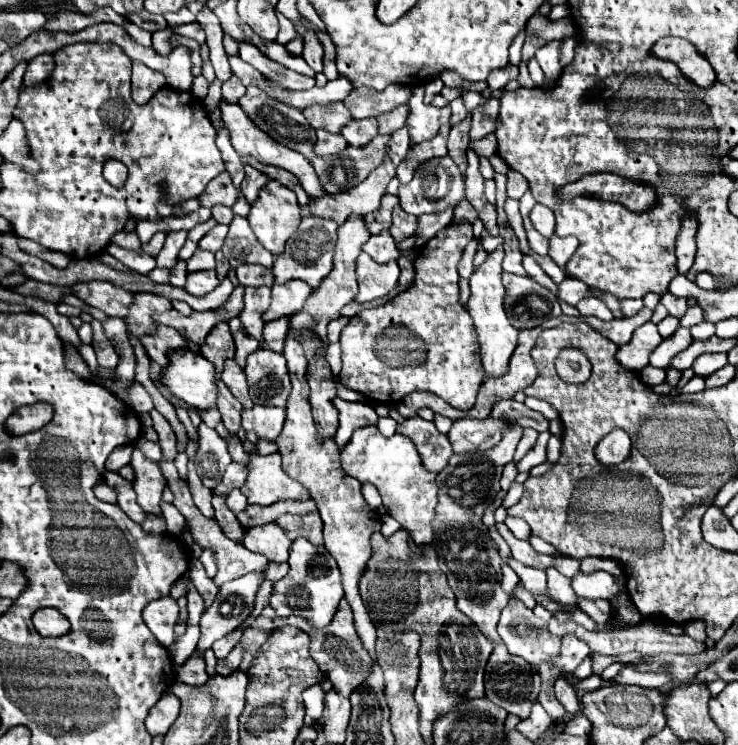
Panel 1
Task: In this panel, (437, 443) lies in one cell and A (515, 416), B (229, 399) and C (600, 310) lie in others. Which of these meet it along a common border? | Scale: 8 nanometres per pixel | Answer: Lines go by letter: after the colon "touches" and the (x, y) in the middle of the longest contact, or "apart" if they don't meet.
A: touches (450, 443)
B: apart
C: apart

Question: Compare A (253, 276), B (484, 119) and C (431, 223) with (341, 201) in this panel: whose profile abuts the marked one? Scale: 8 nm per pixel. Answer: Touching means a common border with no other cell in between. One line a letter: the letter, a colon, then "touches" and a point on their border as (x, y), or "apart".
A: apart
B: apart
C: apart

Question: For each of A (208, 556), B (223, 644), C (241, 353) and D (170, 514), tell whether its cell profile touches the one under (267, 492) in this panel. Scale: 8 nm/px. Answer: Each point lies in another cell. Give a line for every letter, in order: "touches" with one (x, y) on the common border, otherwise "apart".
A: apart
B: apart
C: apart
D: apart

